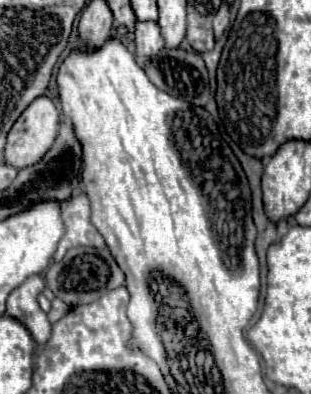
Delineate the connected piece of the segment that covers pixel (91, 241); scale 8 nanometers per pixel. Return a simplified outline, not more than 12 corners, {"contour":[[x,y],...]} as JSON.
{"contour":[[84,193],[62,203],[66,233],[52,257],[72,247],[104,247]]}

